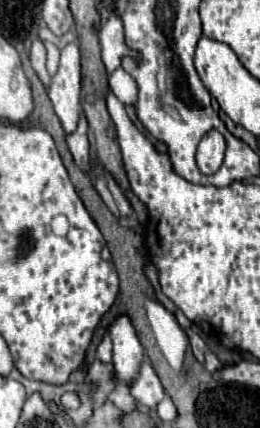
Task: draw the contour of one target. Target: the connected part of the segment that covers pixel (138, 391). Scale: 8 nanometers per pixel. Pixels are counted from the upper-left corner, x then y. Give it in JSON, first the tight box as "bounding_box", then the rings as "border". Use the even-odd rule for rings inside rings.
{"bounding_box":[130,363,166,407],"border":[[[142,363],[138,377],[130,385],[130,395],[138,403],[144,403],[150,407],[156,407],[158,401],[162,401],[166,397],[166,391],[164,391],[164,387],[162,387],[162,383],[150,363]]]}

